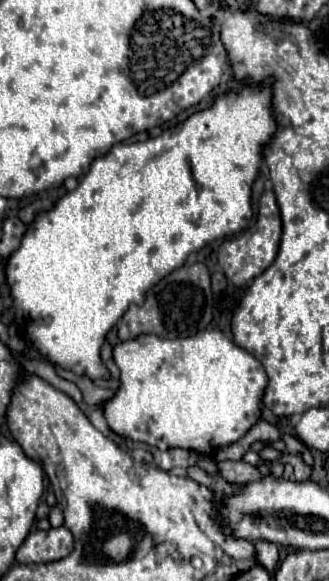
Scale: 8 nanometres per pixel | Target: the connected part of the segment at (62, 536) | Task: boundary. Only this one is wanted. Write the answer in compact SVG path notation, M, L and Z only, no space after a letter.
M66 526L50 528L50 530L34 530L18 548L16 560L20 564L40 564L54 562L72 552L74 540Z

